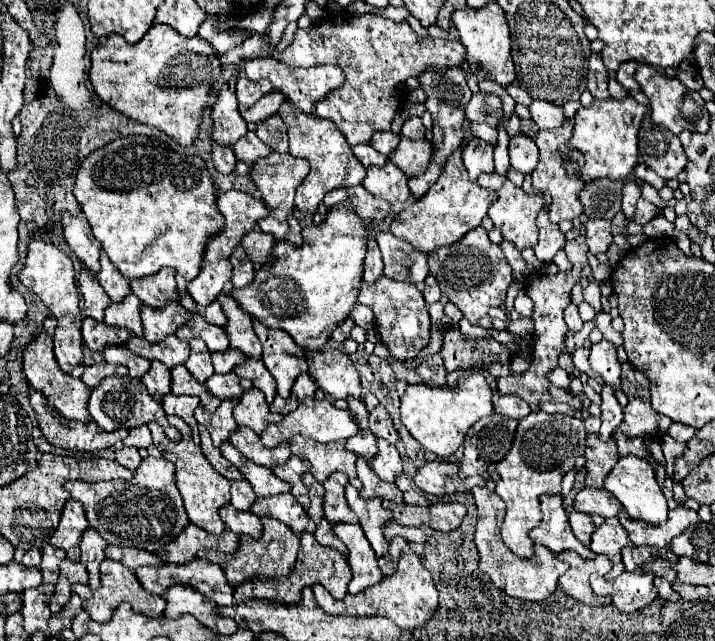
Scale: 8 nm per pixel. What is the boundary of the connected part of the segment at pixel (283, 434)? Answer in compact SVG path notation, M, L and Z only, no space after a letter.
M303 400L301 406L297 410L293 410L293 412L289 412L279 424L271 422L263 430L263 434L259 438L265 444L265 448L275 448L277 444L291 440L295 434L301 434L305 438L311 438L311 440L327 444L327 442L337 442L337 440L345 442L349 436L353 436L357 432L359 432L359 428L357 428L353 416L349 414L349 410L339 410L327 400Z

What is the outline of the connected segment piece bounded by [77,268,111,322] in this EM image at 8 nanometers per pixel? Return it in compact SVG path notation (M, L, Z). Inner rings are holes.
M83 268L77 284L79 284L79 292L81 292L81 296L83 296L83 304L85 304L83 310L85 310L85 314L91 316L93 320L101 322L101 320L103 320L103 312L105 312L105 308L109 306L111 298L109 298L107 292L101 288L99 278L97 278L97 276L91 276L89 268Z

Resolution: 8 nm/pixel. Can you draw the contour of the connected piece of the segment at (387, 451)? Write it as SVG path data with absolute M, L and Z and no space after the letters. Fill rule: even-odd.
M377 440L379 452L373 456L373 460L369 462L369 466L373 468L373 472L387 482L395 482L395 476L401 474L401 456L397 452L395 446L391 446L387 440Z

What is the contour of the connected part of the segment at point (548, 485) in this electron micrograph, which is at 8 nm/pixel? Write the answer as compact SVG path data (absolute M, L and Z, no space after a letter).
M543 410L539 412L531 412L529 416L519 420L519 426L515 430L515 440L511 450L507 452L507 456L493 464L491 468L495 468L495 472L501 476L499 484L495 486L495 492L499 494L499 498L507 504L507 514L505 514L505 522L501 526L501 538L503 544L519 558L529 558L533 552L533 540L529 538L529 530L535 528L541 522L541 510L539 510L539 496L541 494L561 494L561 480L563 476L575 466L575 460L579 456L585 454L585 422L577 416L565 416L565 414L547 414Z

